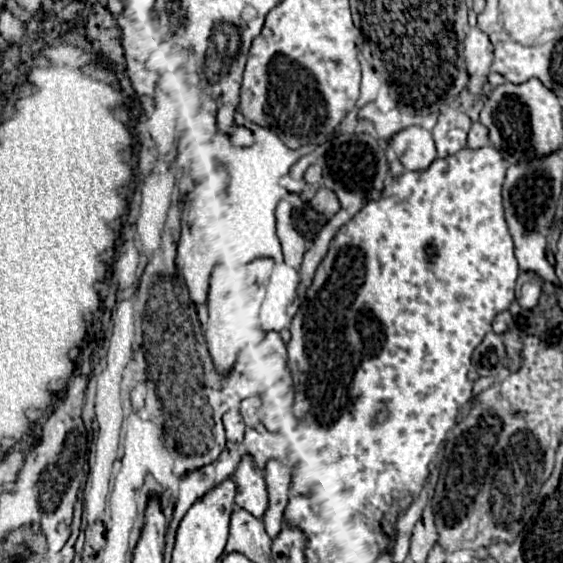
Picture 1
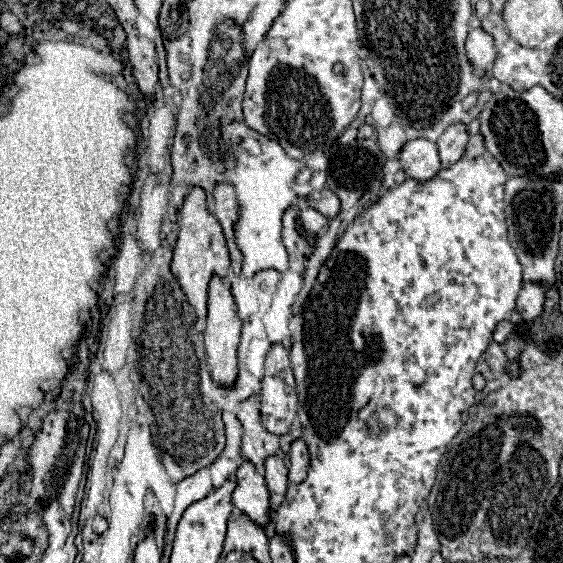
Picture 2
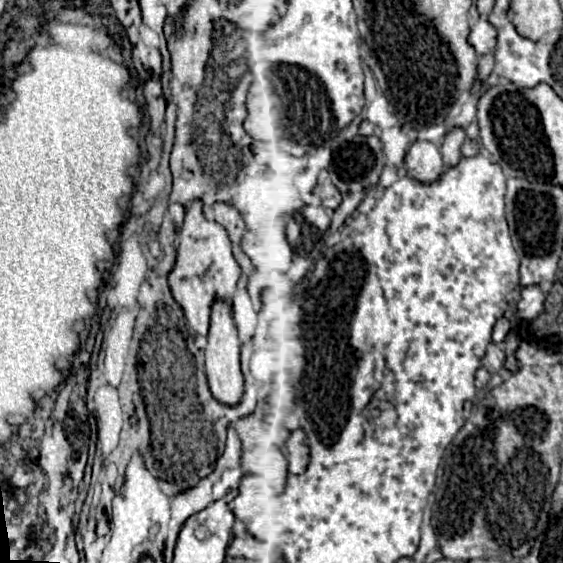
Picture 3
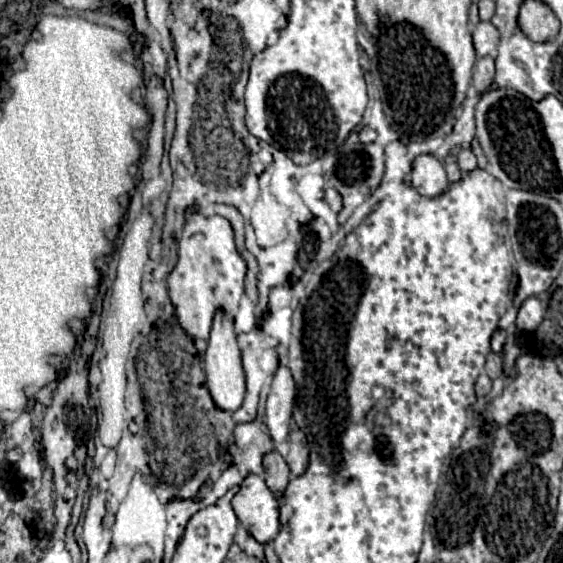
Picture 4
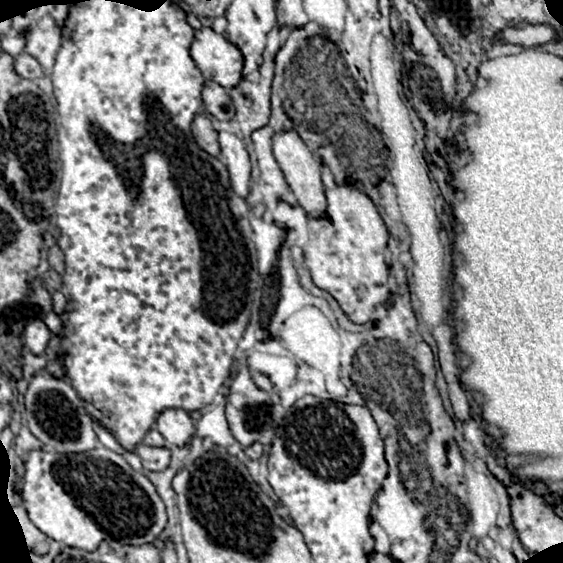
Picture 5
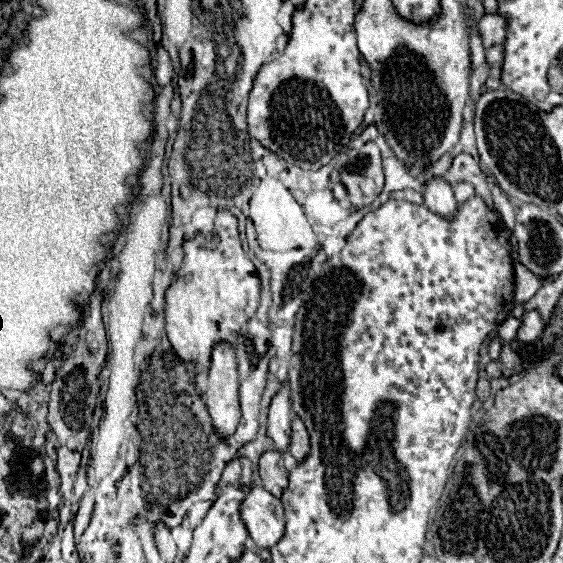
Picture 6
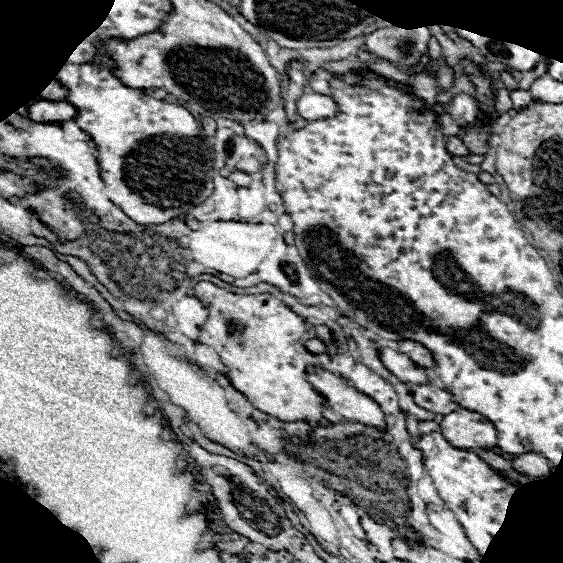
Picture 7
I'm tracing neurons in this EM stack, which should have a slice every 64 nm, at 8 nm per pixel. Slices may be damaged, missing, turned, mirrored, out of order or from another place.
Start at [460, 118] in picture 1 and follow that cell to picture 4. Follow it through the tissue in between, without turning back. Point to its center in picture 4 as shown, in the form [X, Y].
[454, 173]

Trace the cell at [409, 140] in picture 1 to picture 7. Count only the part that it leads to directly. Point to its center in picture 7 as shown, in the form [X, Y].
[312, 105]

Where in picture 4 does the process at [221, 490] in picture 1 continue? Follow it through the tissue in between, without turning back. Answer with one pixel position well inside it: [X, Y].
[211, 533]

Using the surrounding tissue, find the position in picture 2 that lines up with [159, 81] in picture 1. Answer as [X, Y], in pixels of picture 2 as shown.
[155, 77]

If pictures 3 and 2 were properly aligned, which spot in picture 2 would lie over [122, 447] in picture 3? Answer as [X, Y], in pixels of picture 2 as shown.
[122, 441]

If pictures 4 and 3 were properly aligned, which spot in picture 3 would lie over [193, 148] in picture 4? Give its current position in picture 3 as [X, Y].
[193, 154]

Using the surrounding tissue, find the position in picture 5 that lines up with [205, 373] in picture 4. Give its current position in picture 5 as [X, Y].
[319, 168]

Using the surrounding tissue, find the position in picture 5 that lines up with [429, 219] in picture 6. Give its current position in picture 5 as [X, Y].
[167, 394]

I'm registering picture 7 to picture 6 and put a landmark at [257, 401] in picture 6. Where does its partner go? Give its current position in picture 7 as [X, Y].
[366, 370]

